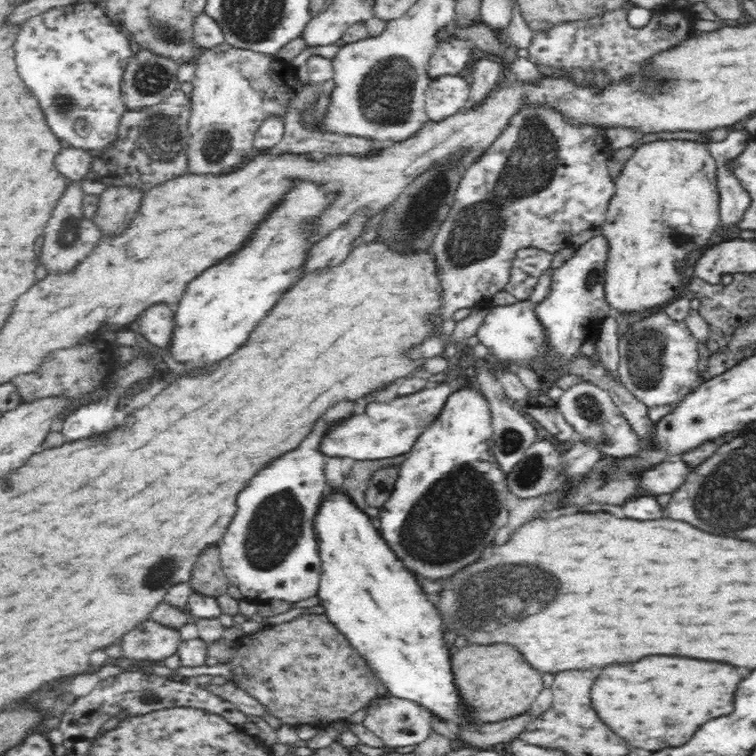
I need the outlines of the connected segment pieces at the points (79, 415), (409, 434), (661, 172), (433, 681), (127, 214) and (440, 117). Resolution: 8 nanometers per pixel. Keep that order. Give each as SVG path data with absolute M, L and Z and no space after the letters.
M112 397L108 402L100 402L97 405L85 406L82 410L70 414L62 422L60 428L67 442L82 441L83 439L102 434L110 428L114 428L114 406L120 402L119 398Z
M442 382L406 398L396 398L390 404L370 404L364 414L340 424L334 434L322 442L322 452L327 456L348 456L355 460L378 460L406 454L421 434L441 416L450 397L458 392L460 389L456 386Z
M657 140L649 143L641 144L635 150L635 153L627 160L624 165L620 176L618 177L618 185L616 189L615 197L610 203L608 212L608 218L606 222L603 222L599 231L603 231L606 238L609 239L610 250L609 257L606 263L603 284L604 289L604 299L606 299L606 306L613 312L613 316L626 314L642 314L642 312L650 312L650 310L664 309L666 305L673 303L680 297L682 290L684 288L688 289L688 280L686 280L686 262L690 258L690 252L692 254L698 254L698 252L704 252L708 250L710 246L714 246L712 242L712 236L716 234L721 226L720 224L720 209L721 209L721 176L719 173L719 165L717 164L717 159L708 150L708 148L698 141L691 140Z
M340 493L325 498L321 516L316 520L317 537L320 542L321 579L317 592L325 615L348 639L355 653L362 657L370 672L387 690L387 696L406 699L420 705L426 712L456 726L476 726L472 720L472 708L464 702L452 674L452 654L444 640L444 628L440 626L440 610L426 598L414 576L406 574L402 561L394 558L392 550L376 531L375 522Z
M137 184L106 186L98 198L99 206L94 216L107 236L118 236L132 220L142 204L146 190Z
M460 75L429 81L424 94L428 120L442 122L465 110L470 91L471 85Z

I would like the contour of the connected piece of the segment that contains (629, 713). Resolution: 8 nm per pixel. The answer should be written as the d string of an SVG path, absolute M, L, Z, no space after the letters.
M650 656L634 664L612 664L602 668L590 690L590 702L596 714L612 732L628 744L644 750L662 750L686 744L692 734L712 718L730 714L734 702L720 702L732 696L740 674L730 668L712 668L708 662L688 658Z

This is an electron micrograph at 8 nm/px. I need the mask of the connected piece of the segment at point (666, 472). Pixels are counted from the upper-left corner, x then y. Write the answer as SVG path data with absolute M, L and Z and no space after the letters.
M681 459L658 465L656 469L644 476L646 490L654 494L666 494L666 492L672 494L686 482L686 476L689 476L691 470L692 467Z

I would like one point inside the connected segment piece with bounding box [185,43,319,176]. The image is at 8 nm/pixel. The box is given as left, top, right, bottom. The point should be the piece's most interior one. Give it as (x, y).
(234, 89)

